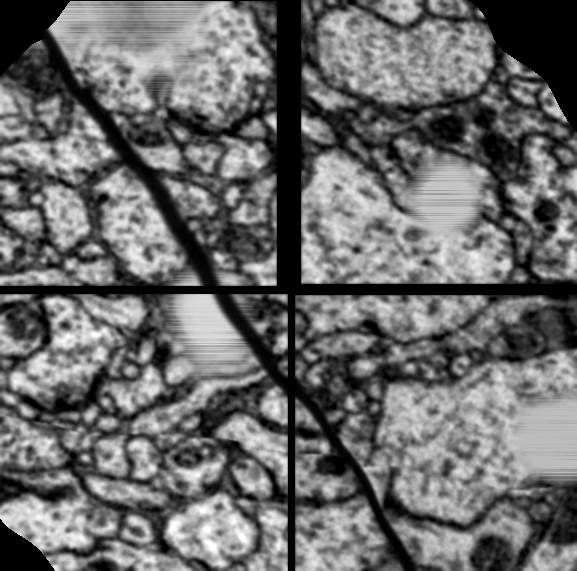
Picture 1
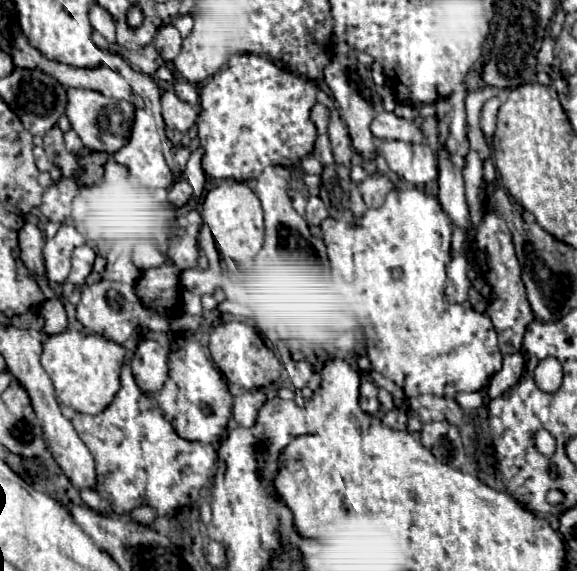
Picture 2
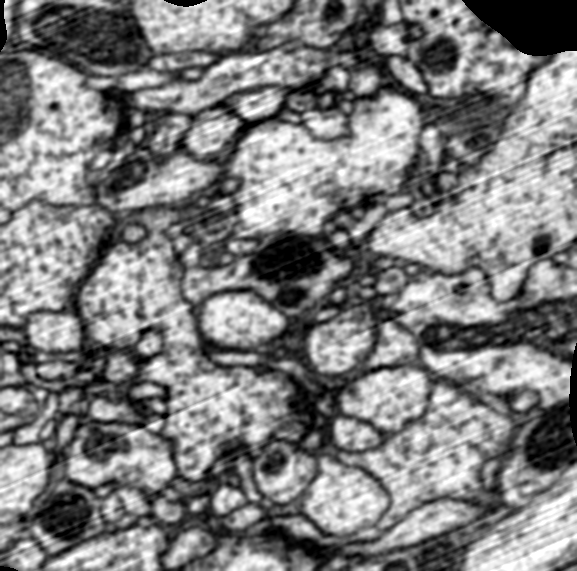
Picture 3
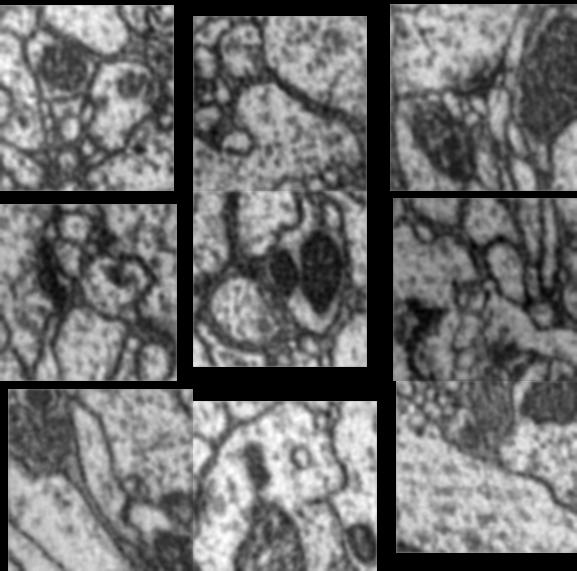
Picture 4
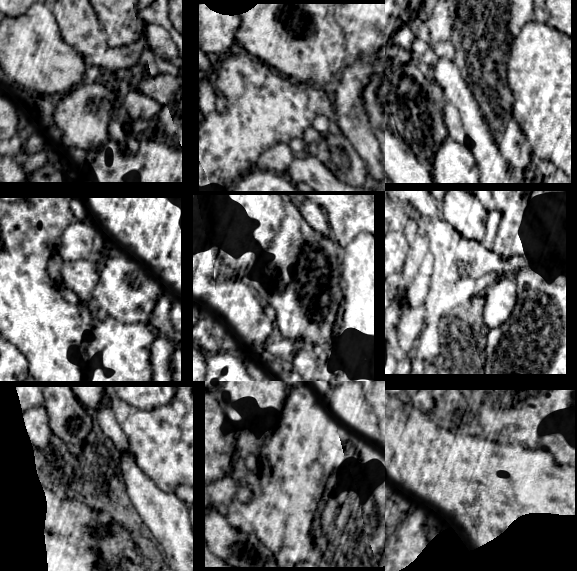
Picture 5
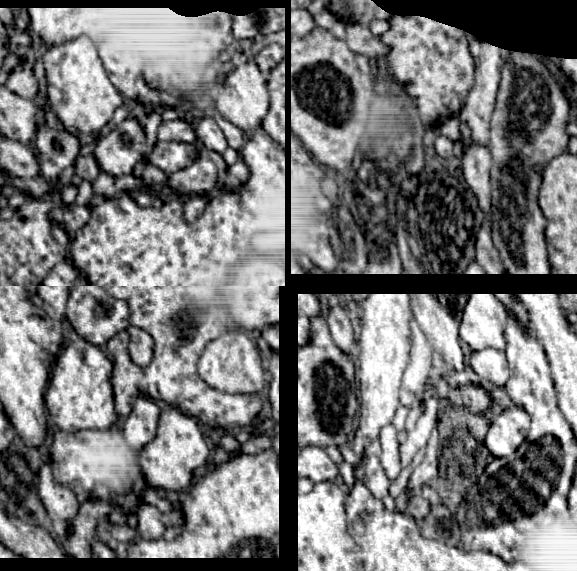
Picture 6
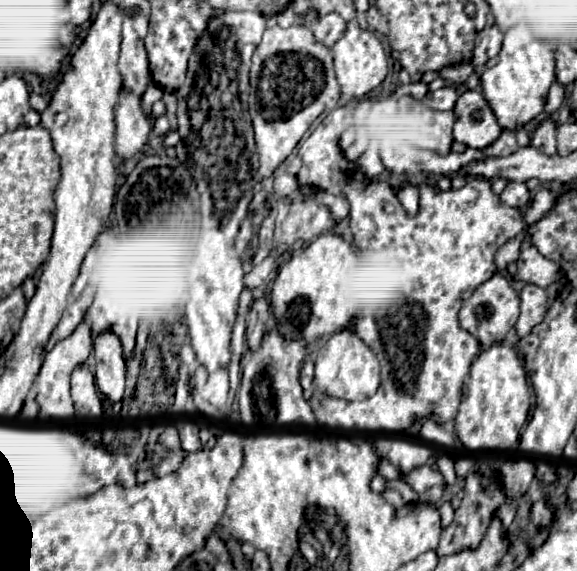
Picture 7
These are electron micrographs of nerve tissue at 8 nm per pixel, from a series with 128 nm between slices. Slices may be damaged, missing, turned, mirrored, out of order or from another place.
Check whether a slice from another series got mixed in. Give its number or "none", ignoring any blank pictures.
none

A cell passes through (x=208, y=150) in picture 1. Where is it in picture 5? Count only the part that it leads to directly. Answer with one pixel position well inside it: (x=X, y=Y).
(x=452, y=117)

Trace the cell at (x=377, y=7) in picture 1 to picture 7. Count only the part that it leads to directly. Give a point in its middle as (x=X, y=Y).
(x=1, y=110)

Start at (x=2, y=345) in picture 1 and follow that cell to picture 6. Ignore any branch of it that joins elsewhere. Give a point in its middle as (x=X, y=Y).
(x=117, y=154)

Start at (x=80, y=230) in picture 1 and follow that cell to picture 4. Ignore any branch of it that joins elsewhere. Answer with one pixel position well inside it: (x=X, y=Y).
(x=241, y=50)

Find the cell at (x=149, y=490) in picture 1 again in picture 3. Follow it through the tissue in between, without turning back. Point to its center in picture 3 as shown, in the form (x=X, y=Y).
(x=193, y=542)

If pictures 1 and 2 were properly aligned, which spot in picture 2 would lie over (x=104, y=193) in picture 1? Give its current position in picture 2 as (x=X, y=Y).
(x=236, y=61)

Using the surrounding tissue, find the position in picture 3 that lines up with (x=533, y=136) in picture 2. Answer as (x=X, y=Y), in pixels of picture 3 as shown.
(x=178, y=20)

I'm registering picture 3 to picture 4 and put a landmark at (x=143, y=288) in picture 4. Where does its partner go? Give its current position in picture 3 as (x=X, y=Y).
(x=290, y=437)

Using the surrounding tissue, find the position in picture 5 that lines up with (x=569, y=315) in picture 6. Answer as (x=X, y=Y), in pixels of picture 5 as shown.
(x=549, y=169)

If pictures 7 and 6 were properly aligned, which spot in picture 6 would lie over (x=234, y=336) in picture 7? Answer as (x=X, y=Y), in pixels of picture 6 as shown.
(x=369, y=367)

